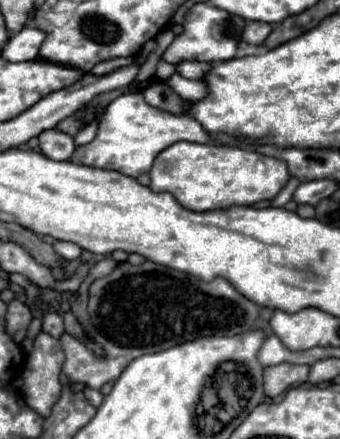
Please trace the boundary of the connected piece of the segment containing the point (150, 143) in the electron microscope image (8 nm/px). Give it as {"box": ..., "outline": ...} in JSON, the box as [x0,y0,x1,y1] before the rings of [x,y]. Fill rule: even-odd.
{"box":[71,91,213,177],"outline":[[[139,91],[125,93],[109,103],[101,123],[97,137],[85,145],[77,147],[71,161],[81,165],[91,165],[99,169],[113,169],[121,171],[129,177],[139,177],[141,173],[151,169],[153,159],[177,141],[191,141],[191,143],[213,143],[209,133],[189,115],[173,115],[163,109],[151,107]]]}

